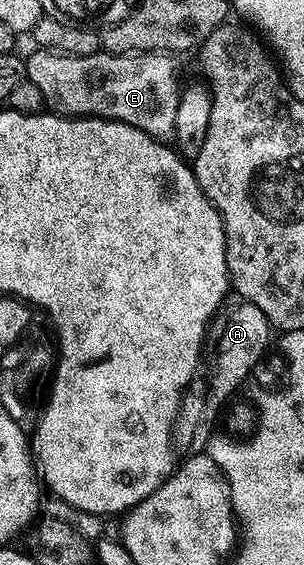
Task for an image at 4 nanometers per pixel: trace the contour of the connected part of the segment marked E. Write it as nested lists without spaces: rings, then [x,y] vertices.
[[[32,50],[26,56],[26,80],[38,86],[53,113],[73,118],[117,120],[134,126],[156,140],[171,141],[182,79],[171,55],[138,52],[119,56],[98,51],[89,56],[61,56],[58,52]]]

